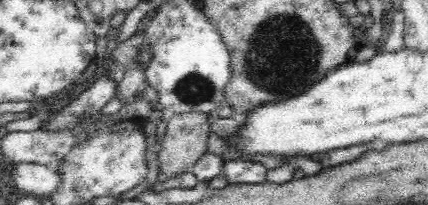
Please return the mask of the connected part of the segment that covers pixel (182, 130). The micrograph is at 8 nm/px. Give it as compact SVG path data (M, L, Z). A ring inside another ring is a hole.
M176 113L168 115L168 127L162 142L162 149L157 154L155 173L164 174L166 179L192 171L194 164L205 158L207 150L207 137L211 132L208 113Z

